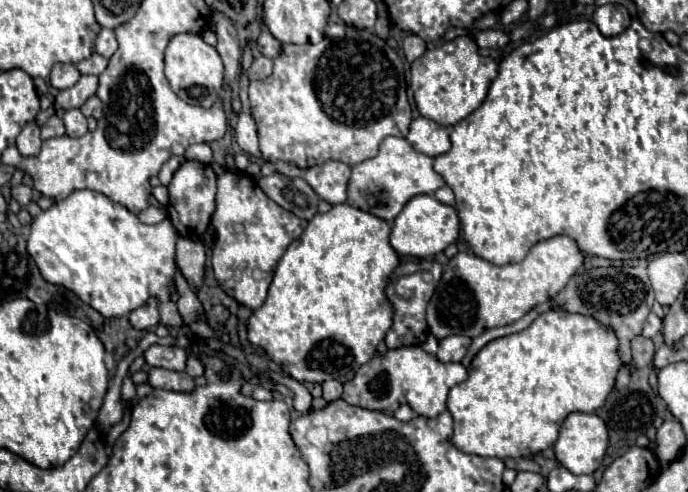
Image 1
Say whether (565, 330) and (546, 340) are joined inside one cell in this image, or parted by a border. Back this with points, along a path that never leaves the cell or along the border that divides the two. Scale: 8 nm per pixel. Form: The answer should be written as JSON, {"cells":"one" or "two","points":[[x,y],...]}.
{"cells":"one","points":[[556,336]]}

